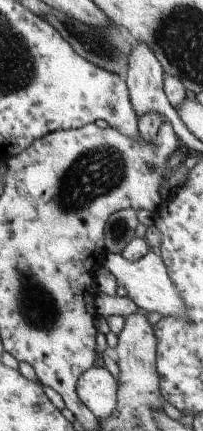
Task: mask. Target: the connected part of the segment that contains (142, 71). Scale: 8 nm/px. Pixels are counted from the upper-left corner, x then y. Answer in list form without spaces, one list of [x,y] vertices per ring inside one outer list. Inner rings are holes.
[[[146,43],[132,45],[125,81],[137,117],[150,111],[163,117],[176,113],[164,93],[164,75],[162,64]]]

